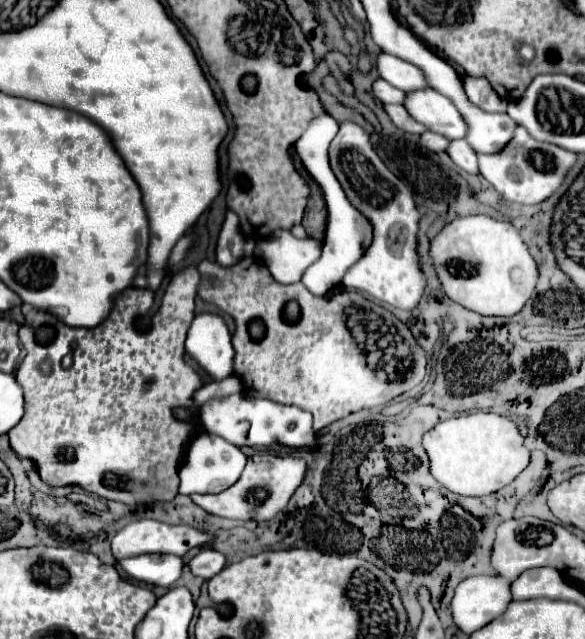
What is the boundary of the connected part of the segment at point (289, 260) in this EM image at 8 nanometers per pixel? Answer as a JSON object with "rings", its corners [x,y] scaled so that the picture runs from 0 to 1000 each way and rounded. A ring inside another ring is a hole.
{"rings":[[[472,360],[475,366],[463,366],[439,376],[439,387],[446,391],[448,405],[462,429],[479,444],[503,444],[513,441],[520,423],[547,404],[552,380],[533,371],[513,374],[496,360]]]}

